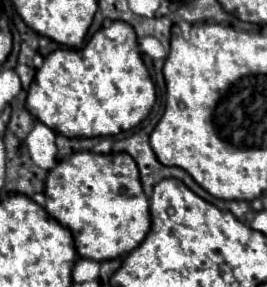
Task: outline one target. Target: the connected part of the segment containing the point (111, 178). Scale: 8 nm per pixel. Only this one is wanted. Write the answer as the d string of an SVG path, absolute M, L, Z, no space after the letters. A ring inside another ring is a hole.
M74 152L46 176L46 212L72 232L80 258L104 262L132 252L148 234L150 208L136 162L126 152Z

